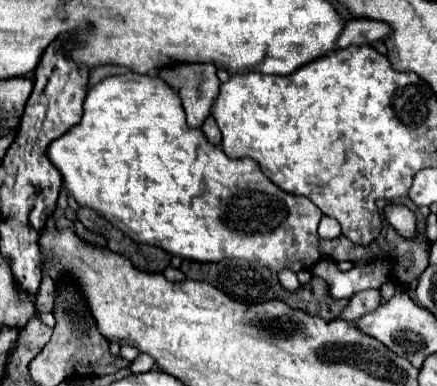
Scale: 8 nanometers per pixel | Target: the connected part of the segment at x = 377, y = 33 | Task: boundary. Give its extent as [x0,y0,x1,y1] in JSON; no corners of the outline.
[337,18,393,48]

